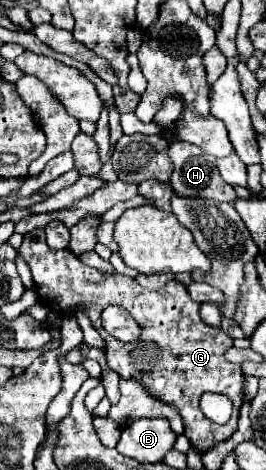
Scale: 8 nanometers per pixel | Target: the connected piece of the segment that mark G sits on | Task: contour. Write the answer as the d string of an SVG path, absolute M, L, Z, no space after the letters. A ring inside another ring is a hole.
M33 229L25 233L19 251L31 267L35 291L39 291L39 303L59 315L73 315L79 309L87 311L87 317L105 341L105 355L109 367L123 379L139 381L155 399L177 409L183 419L183 435L189 439L191 447L197 453L207 453L215 449L237 431L245 377L241 365L233 365L225 359L225 351L233 345L233 339L223 329L213 329L203 323L203 319L199 317L201 305L189 297L187 289L181 283L171 281L159 291L147 291L131 277L117 273L113 277L105 277L103 273L97 273L97 269L87 267L69 249L51 249L45 243L43 229ZM109 303L119 305L131 313L131 317L141 327L139 339L123 343L103 329L101 311L109 307ZM205 391L223 393L233 401L233 417L229 419L229 423L215 425L201 413L199 397Z

